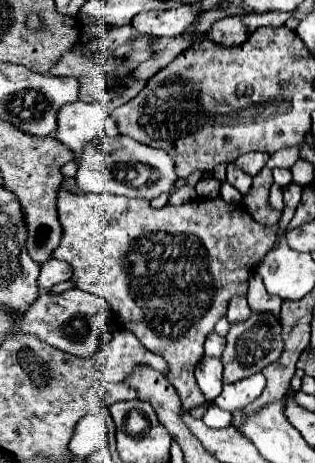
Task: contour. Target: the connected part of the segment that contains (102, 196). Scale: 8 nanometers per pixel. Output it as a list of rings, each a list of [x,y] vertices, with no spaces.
[[[59,189],[57,213],[63,225],[63,239],[53,251],[53,257],[63,259],[73,267],[75,287],[103,297],[109,309],[115,311],[119,323],[133,331],[147,351],[161,355],[167,361],[167,379],[179,393],[183,411],[203,405],[205,397],[193,371],[203,357],[205,337],[227,313],[229,299],[247,293],[249,271],[253,271],[255,263],[273,247],[277,225],[263,227],[245,207],[225,203],[221,197],[193,199],[183,205],[155,209],[143,199],[129,199],[111,193],[71,193]]]

